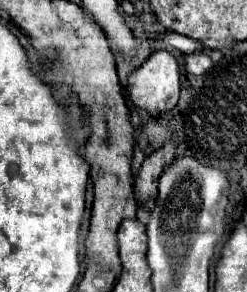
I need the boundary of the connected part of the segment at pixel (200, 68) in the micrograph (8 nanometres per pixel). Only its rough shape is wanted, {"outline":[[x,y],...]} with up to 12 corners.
{"outline":[[206,51],[184,55],[184,67],[192,75],[204,75],[212,67]]}

